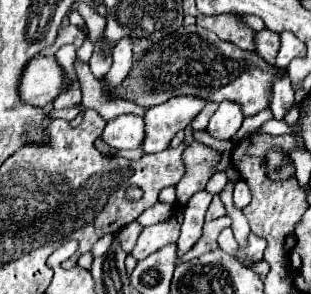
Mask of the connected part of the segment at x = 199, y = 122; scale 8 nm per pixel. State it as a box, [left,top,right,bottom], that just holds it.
[190,103,218,129]

